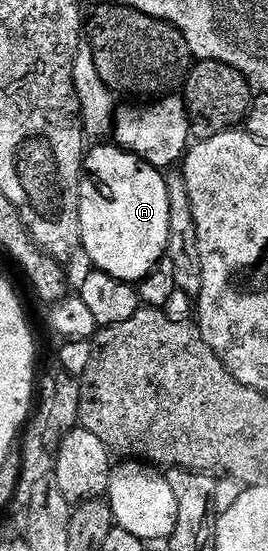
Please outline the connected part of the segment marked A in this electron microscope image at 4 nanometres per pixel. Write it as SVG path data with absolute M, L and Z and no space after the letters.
M97 143L88 150L83 162L79 187L79 219L83 253L102 273L120 281L139 283L166 257L169 251L171 207L167 195L166 174L113 143Z

